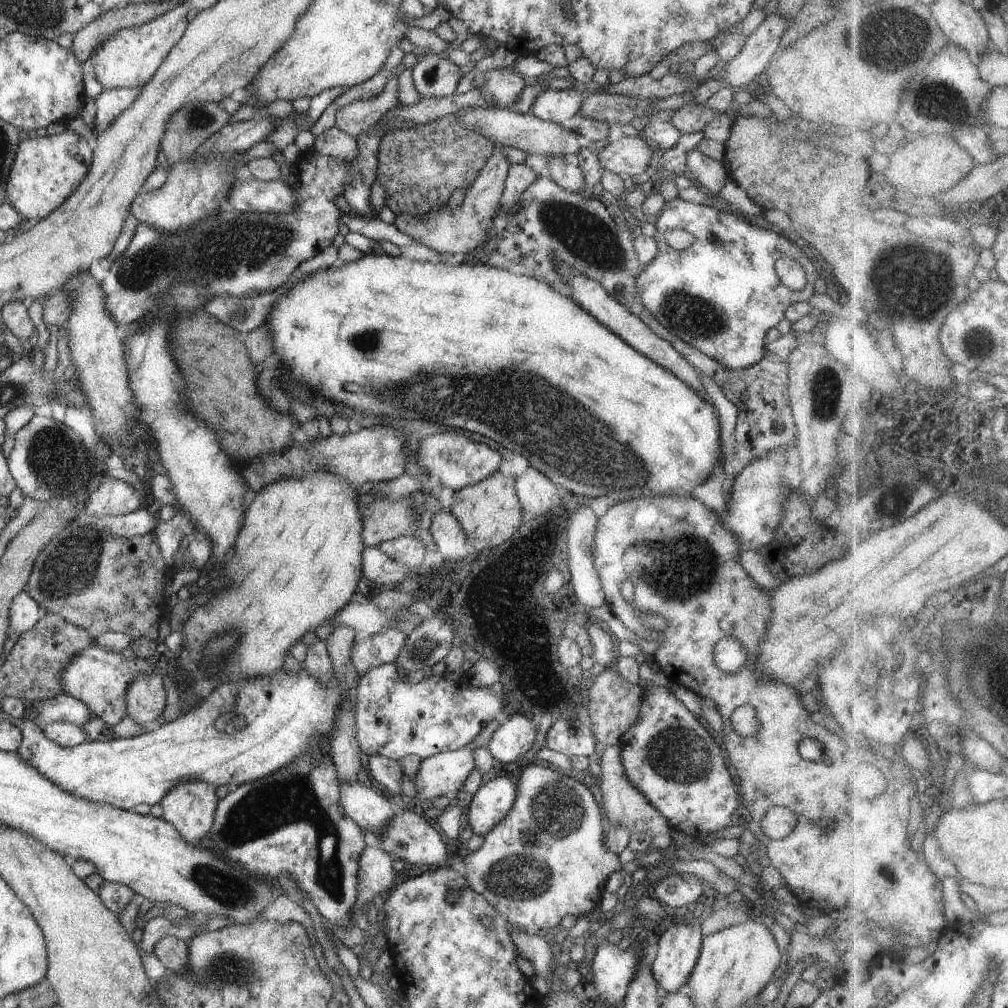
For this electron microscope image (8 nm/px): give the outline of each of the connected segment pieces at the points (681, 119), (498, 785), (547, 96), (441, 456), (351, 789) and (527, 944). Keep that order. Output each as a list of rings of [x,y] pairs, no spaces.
[[[691,102],[673,111],[670,121],[683,135],[703,131],[709,122],[724,115],[713,108],[708,108],[705,103]]]
[[[496,777],[481,786],[474,794],[468,812],[468,825],[474,835],[487,835],[514,804],[517,777]]]
[[[544,89],[531,106],[533,115],[543,121],[563,123],[580,112],[585,95],[576,89]]]
[[[456,430],[446,433],[437,433],[418,442],[415,453],[418,456],[418,464],[424,468],[430,477],[436,476],[444,488],[450,488],[454,492],[463,487],[481,482],[484,478],[499,471],[502,456],[496,450],[486,445],[473,442],[470,438],[460,434],[454,434]]]
[[[342,781],[339,784],[339,803],[364,832],[383,833],[387,822],[399,813],[403,806],[387,793],[378,793],[358,781]]]
[[[513,925],[509,926],[509,936],[519,955],[532,963],[535,973],[548,978],[553,956],[548,942]]]

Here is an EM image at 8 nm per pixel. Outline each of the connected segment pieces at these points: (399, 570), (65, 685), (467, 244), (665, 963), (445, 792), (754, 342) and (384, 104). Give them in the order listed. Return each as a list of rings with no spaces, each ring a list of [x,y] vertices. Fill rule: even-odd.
[[[364,547],[361,557],[364,578],[374,584],[381,584],[383,589],[401,588],[401,582],[410,572],[406,565],[387,557],[378,547]]]
[[[99,646],[86,647],[74,655],[59,674],[59,682],[64,694],[83,702],[89,711],[100,717],[108,726],[116,726],[127,712],[126,689],[133,678],[140,673],[162,671],[159,659],[126,660],[120,653],[108,651]]]
[[[492,141],[497,148],[493,156],[480,170],[479,176],[473,184],[466,189],[466,196],[461,207],[449,209],[442,206],[440,210],[431,209],[424,215],[400,214],[396,215],[393,226],[403,234],[411,237],[414,241],[429,247],[445,257],[461,253],[464,255],[472,253],[478,246],[484,246],[490,241],[488,223],[493,222],[499,210],[500,200],[505,188],[505,181],[511,163],[506,158],[501,145]]]
[[[684,923],[670,926],[660,936],[657,956],[650,968],[661,992],[678,991],[686,984],[697,963],[703,938],[700,926]]]
[[[465,747],[425,758],[412,778],[417,794],[415,800],[419,804],[430,804],[440,796],[451,797],[463,788],[474,767],[473,751]]]
[[[678,197],[673,198],[672,200],[666,201],[664,212],[656,220],[656,234],[654,234],[654,240],[656,240],[659,251],[657,255],[642,269],[642,272],[636,276],[636,286],[639,294],[639,300],[642,301],[642,304],[646,306],[652,314],[654,314],[655,319],[670,330],[671,333],[674,333],[676,337],[681,338],[684,342],[687,342],[690,346],[694,346],[698,350],[701,350],[706,356],[713,358],[715,361],[722,363],[732,370],[742,370],[742,368],[749,368],[749,366],[754,366],[757,362],[760,362],[760,359],[764,356],[765,353],[765,341],[766,333],[770,328],[775,327],[782,319],[784,319],[784,311],[790,304],[794,302],[807,301],[815,293],[815,282],[818,278],[818,272],[820,269],[816,270],[817,266],[814,266],[814,262],[806,255],[801,247],[794,242],[788,239],[788,236],[785,234],[780,234],[773,230],[768,230],[763,223],[756,223],[748,218],[738,216],[737,214],[731,213],[730,211],[722,211],[718,208],[708,206],[706,204],[694,204],[689,201],[684,201]],[[672,228],[684,228],[686,232],[691,232],[693,234],[693,243],[684,250],[677,251],[673,248],[670,248],[666,242],[664,242],[664,232],[666,230],[672,230]],[[779,258],[791,258],[802,265],[802,268],[805,270],[807,276],[806,286],[802,290],[795,291],[790,290],[787,286],[784,286],[781,283],[781,280],[778,278],[775,269],[775,262]]]
[[[393,74],[376,97],[360,99],[343,106],[337,110],[335,126],[356,138],[362,132],[366,132],[371,126],[379,121],[386,112],[392,110],[398,104],[398,75]]]

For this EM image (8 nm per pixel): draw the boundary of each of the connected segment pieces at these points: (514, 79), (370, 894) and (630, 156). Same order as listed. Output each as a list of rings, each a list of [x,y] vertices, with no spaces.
[[[512,67],[488,71],[480,88],[490,107],[511,109],[520,98],[526,82]]]
[[[367,846],[358,857],[358,903],[366,912],[367,905],[379,895],[384,896],[394,887],[395,874],[392,858],[387,852]]]
[[[640,135],[625,136],[609,142],[600,152],[599,160],[605,171],[636,178],[645,172],[654,155],[654,149]]]

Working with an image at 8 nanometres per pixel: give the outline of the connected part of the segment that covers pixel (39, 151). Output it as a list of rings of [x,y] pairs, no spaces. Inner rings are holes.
[[[66,129],[55,135],[21,140],[9,172],[6,202],[26,220],[45,219],[78,188],[93,160],[93,142]]]

